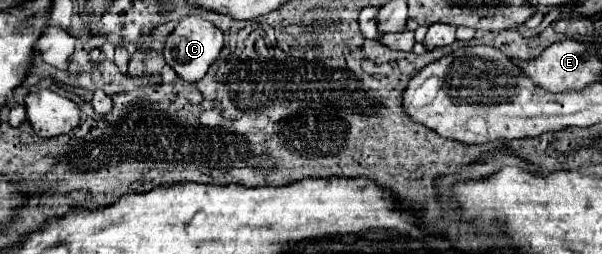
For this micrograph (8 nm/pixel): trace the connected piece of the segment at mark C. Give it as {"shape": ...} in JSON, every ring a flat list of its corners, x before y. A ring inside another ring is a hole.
{"shape":[[186,16,184,20,178,22,174,32,168,36,168,40,164,44,164,58,166,58,166,64,182,80,198,82,208,72,210,64,218,58,218,54,222,50,222,42,224,42,224,34,218,28,214,28,208,20,202,20,198,16]]}

